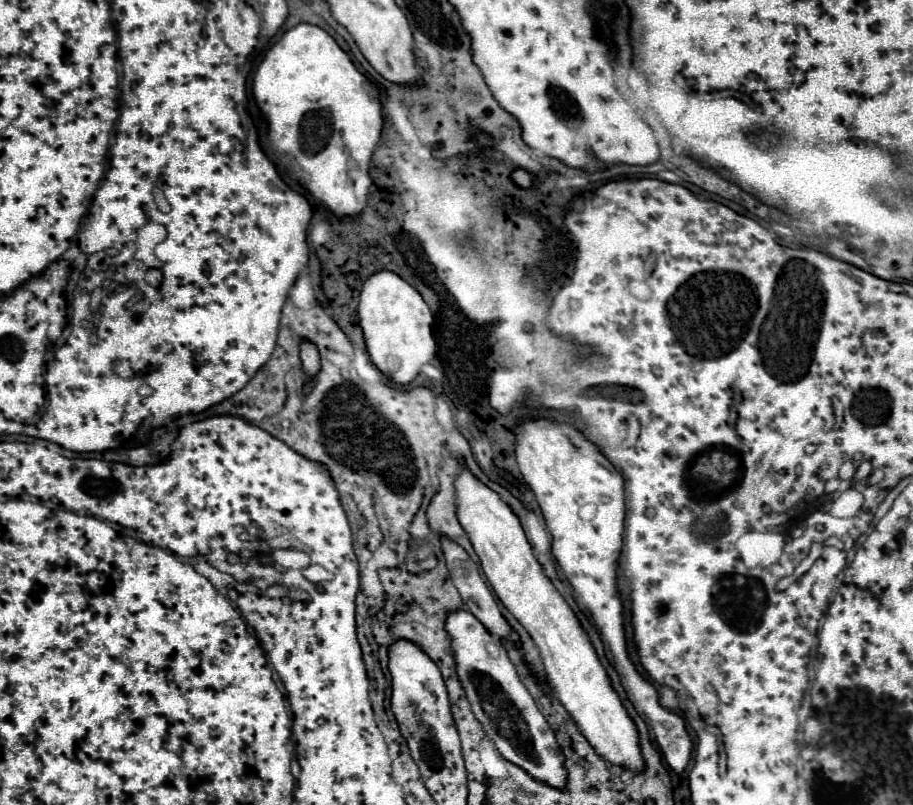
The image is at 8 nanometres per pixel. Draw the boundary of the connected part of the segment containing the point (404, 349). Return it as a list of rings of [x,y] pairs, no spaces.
[[[391,271],[371,275],[361,291],[357,313],[373,365],[397,385],[409,385],[421,373],[421,367],[435,357],[431,309],[417,289],[413,289],[399,275]]]

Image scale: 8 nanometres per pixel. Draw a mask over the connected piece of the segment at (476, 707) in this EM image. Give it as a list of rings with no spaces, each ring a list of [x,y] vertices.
[[[463,609],[449,613],[447,631],[453,639],[457,673],[467,691],[471,709],[477,721],[483,725],[487,737],[495,743],[497,751],[503,755],[503,759],[527,771],[535,781],[553,789],[565,789],[565,755],[555,739],[555,731],[549,727],[547,719],[541,715],[533,697],[521,683],[501,639],[489,635],[489,631]]]

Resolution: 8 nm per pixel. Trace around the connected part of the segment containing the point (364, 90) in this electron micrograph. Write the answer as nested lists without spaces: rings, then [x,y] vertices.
[[[307,23],[289,29],[267,51],[263,63],[255,71],[253,99],[267,119],[269,141],[281,157],[287,176],[307,189],[335,217],[359,215],[367,205],[367,193],[371,187],[367,171],[383,129],[383,115],[377,87],[355,69],[335,39],[321,27]]]

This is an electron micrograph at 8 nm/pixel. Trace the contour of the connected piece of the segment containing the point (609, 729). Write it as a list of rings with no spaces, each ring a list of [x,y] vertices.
[[[461,471],[455,481],[457,489],[457,517],[467,531],[479,559],[485,577],[501,603],[513,613],[513,617],[527,629],[539,653],[545,661],[547,681],[555,691],[555,697],[569,711],[585,739],[595,751],[617,767],[627,767],[633,773],[643,771],[643,755],[639,751],[639,733],[635,723],[629,719],[619,695],[613,691],[611,681],[601,667],[601,661],[581,629],[575,613],[569,609],[565,599],[545,577],[537,563],[533,549],[521,529],[519,519],[513,515],[509,505],[501,497],[477,483],[469,471]]]

